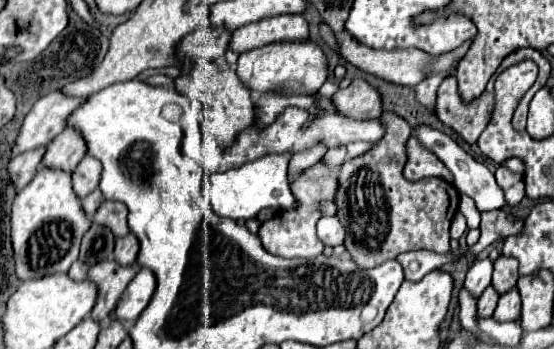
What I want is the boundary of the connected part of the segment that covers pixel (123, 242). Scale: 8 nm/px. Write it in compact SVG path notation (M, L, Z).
M129 232L127 236L121 236L115 240L115 252L113 252L113 258L123 264L123 266L129 266L137 260L137 252L139 252L139 240L135 238L133 232Z

